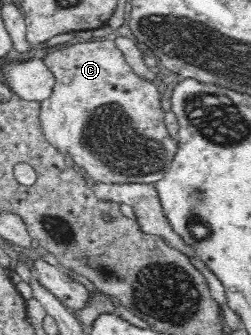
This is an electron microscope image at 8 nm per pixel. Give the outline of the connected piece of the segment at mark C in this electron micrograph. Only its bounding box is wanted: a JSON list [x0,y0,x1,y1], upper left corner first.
[40,40,179,183]

